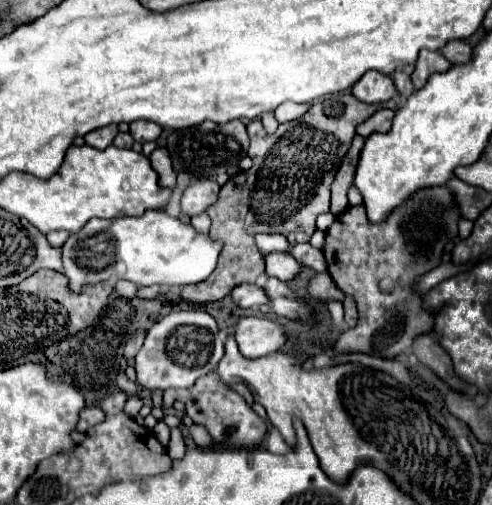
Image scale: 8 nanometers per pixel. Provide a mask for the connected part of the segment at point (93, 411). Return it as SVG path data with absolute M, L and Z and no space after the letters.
M96 406L84 408L84 410L80 412L80 420L78 420L78 424L76 424L76 430L78 430L78 432L86 432L88 426L100 424L102 420L104 420L104 412L102 412L100 408L96 408Z

